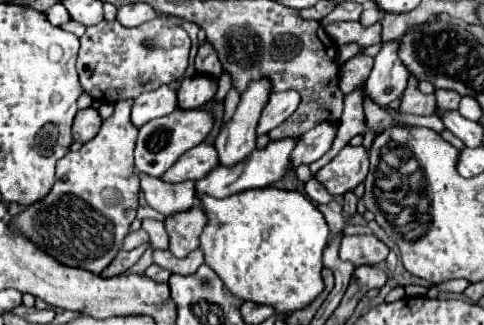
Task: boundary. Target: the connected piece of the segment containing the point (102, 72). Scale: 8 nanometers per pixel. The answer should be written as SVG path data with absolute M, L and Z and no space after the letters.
M154 18L136 28L124 28L116 20L102 20L86 28L80 38L78 78L84 92L104 104L116 104L126 98L138 98L142 92L182 80L188 68L190 38L186 30L168 18Z

